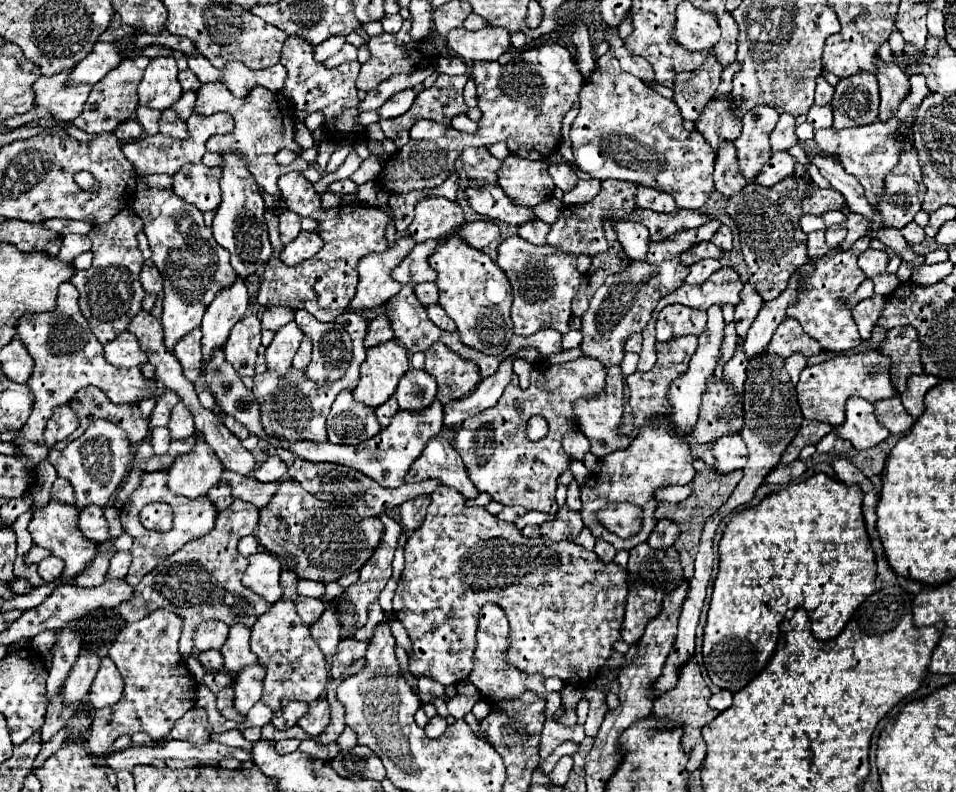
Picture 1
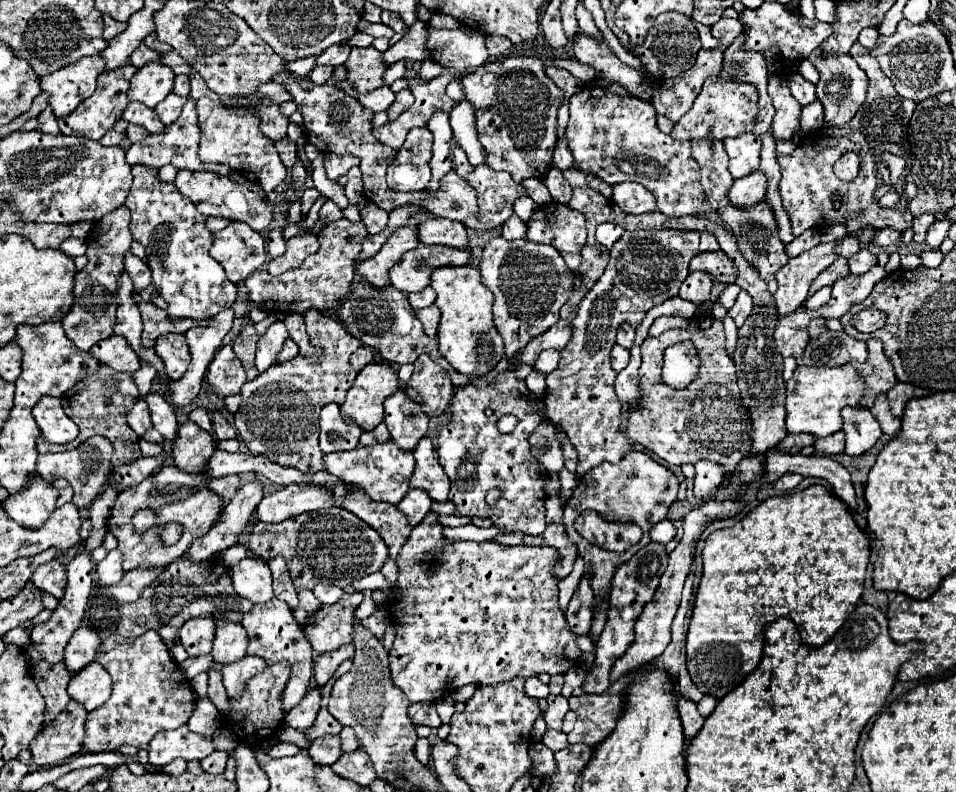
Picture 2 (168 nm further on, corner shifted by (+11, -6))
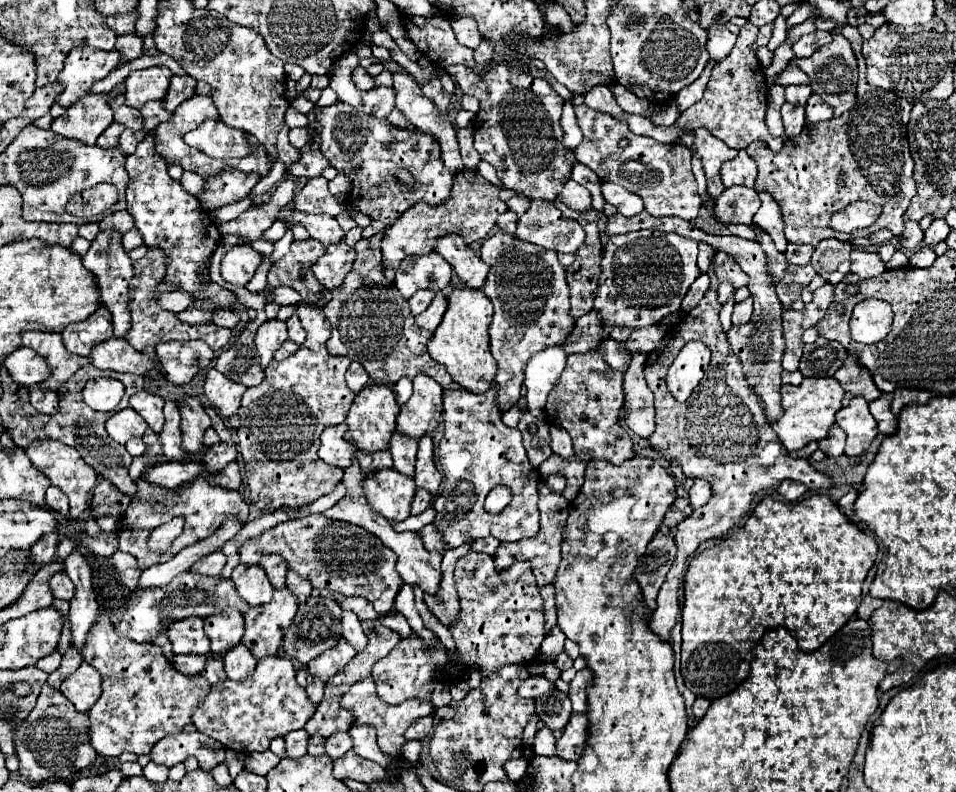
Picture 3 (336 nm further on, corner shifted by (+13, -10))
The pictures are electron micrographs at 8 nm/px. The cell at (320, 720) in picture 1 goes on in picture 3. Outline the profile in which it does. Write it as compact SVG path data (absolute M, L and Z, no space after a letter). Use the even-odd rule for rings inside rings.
M300 669L300 671L296 673L296 677L298 677L298 685L306 689L310 701L312 701L314 705L318 705L320 699L322 699L322 695L324 695L324 687L326 687L326 683L324 683L322 679L310 675L306 669Z

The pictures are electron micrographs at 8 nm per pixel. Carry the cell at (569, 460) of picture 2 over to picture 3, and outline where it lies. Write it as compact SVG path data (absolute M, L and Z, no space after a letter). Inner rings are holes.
M550 425L550 435L552 435L552 451L564 459L574 457L574 449L572 449L572 439L568 435L566 429Z

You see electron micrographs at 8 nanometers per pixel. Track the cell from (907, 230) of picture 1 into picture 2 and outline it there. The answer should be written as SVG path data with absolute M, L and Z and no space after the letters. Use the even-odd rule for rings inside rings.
M880 229L876 231L876 239L874 243L880 247L890 247L890 245L898 245L902 239L900 231L892 231L892 229Z

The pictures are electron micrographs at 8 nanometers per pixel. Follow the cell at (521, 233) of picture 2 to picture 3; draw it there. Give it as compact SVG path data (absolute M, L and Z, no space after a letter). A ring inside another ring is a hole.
M508 209L506 213L502 213L502 215L498 217L498 227L500 227L502 231L506 231L506 233L514 235L514 227L516 227L516 219L518 219L518 215L516 215L516 213L512 213L512 211Z

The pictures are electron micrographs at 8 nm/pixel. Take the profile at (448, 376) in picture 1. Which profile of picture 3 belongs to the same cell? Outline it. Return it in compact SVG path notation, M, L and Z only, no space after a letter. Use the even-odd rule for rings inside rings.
M418 375L414 379L412 397L400 409L396 431L412 439L420 439L438 427L440 415L442 415L442 387L434 379Z

